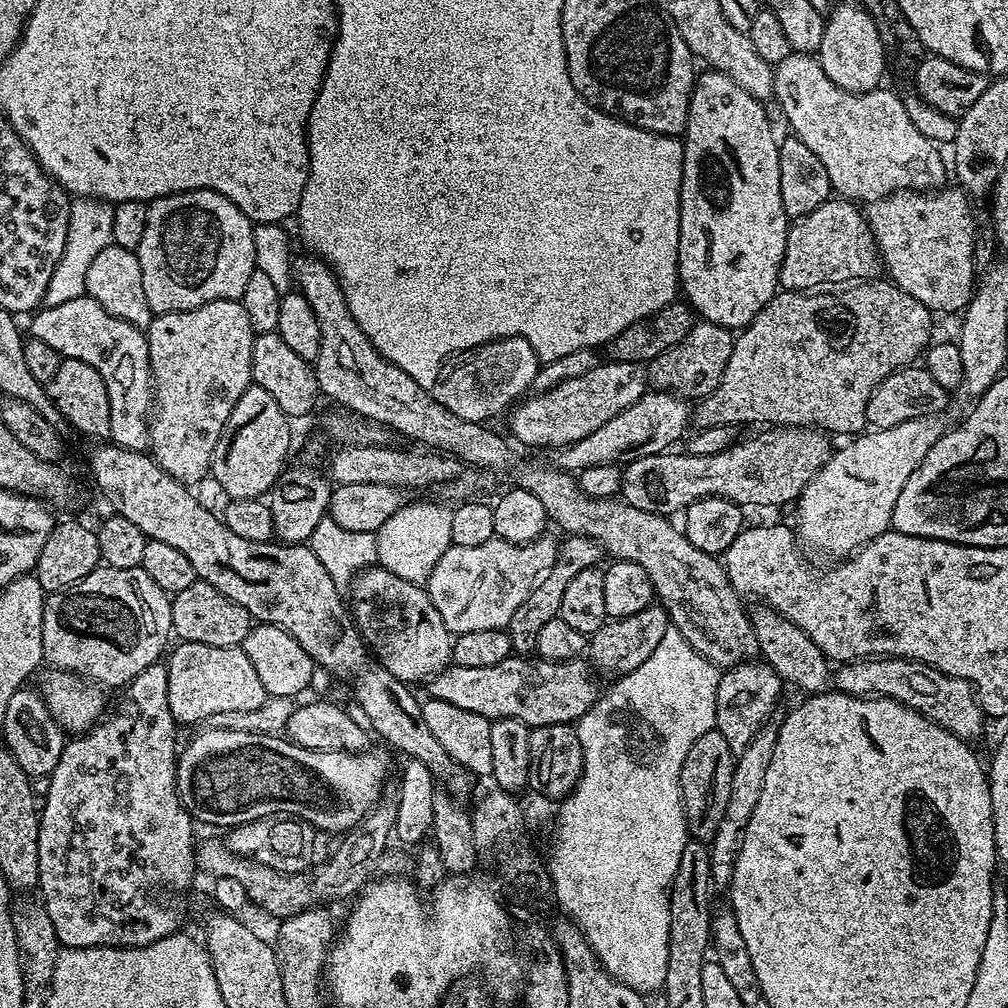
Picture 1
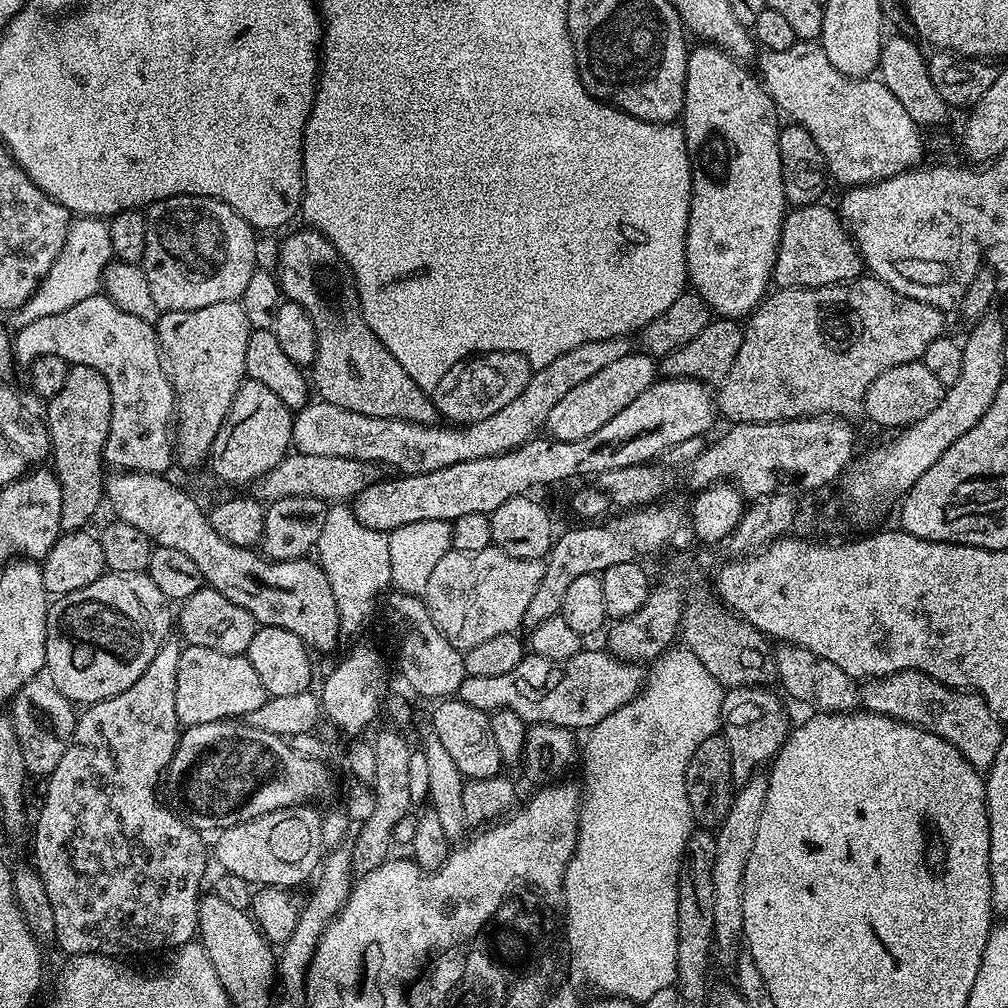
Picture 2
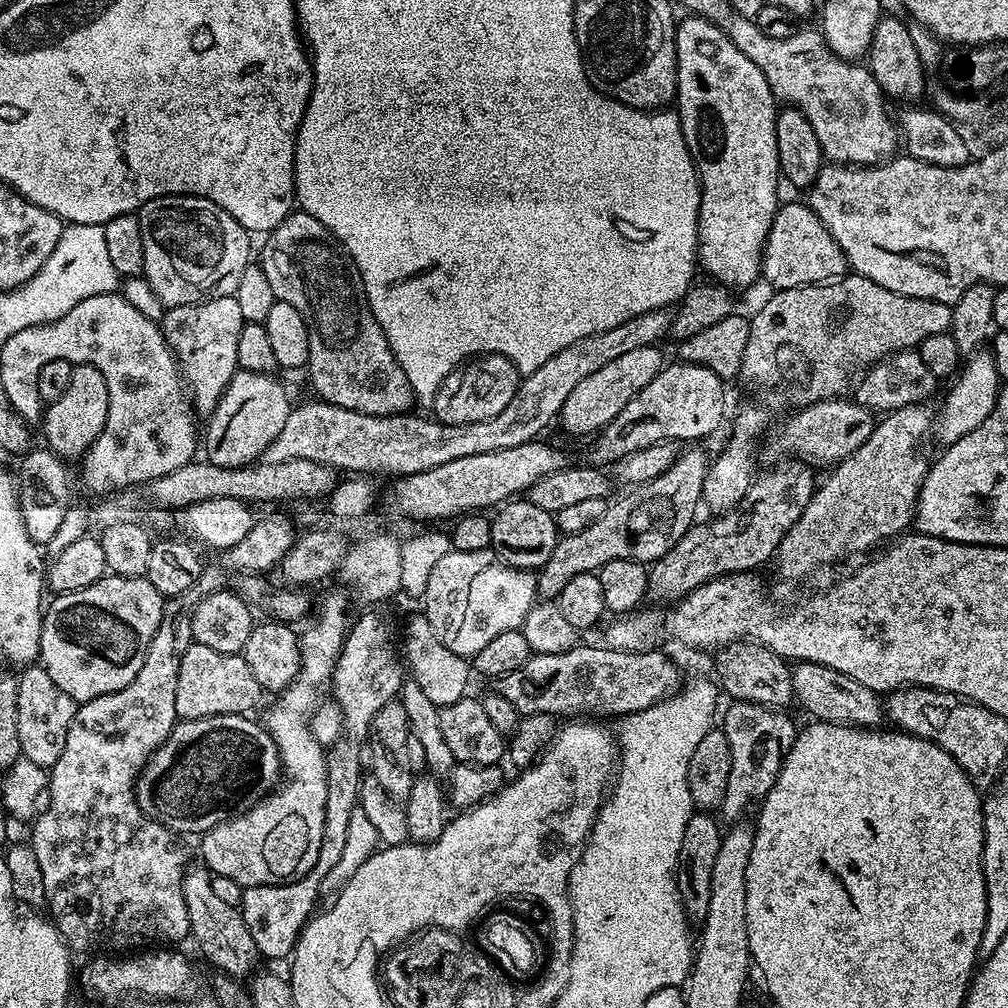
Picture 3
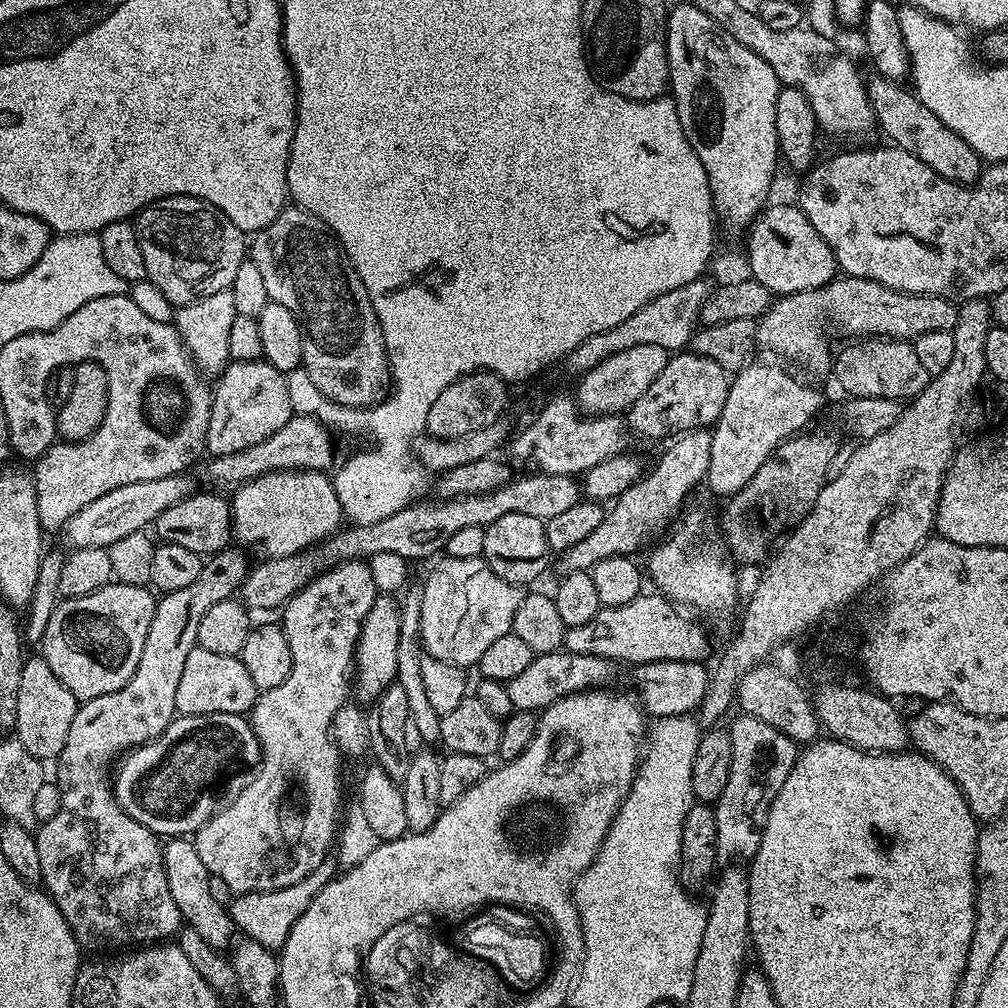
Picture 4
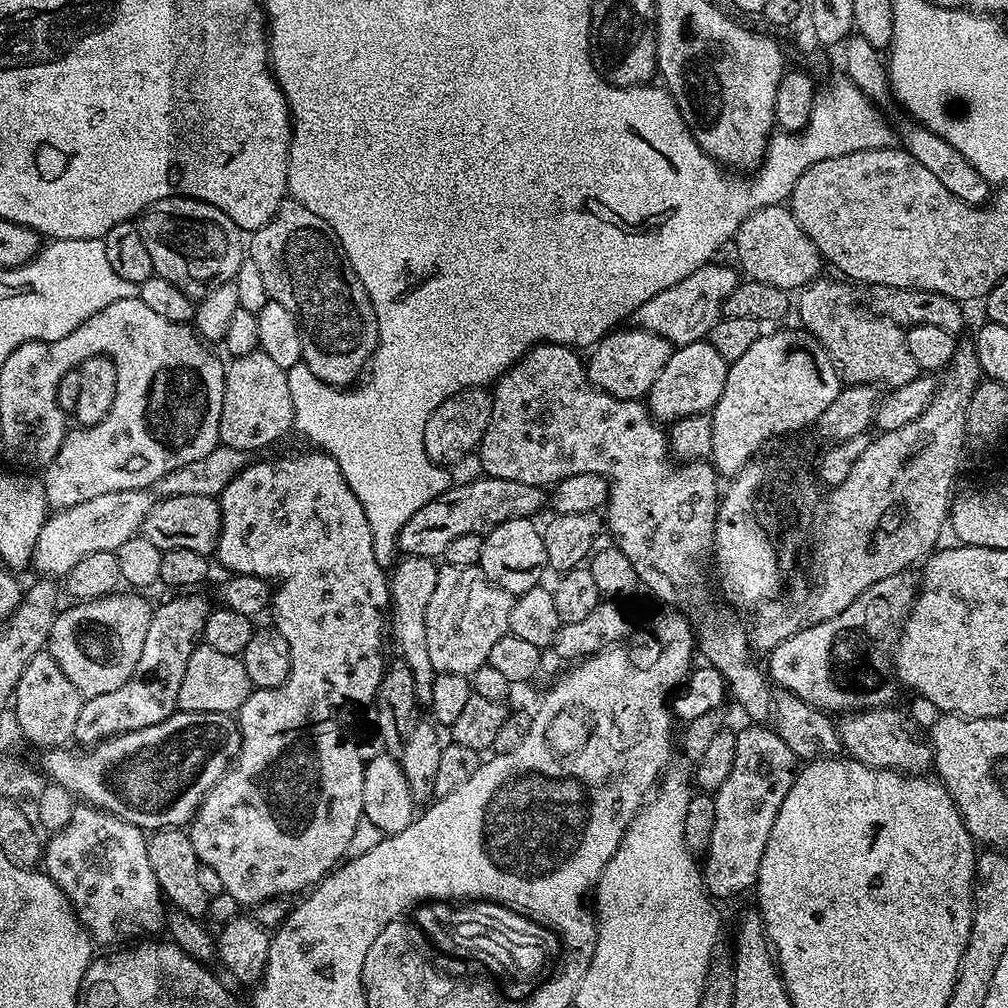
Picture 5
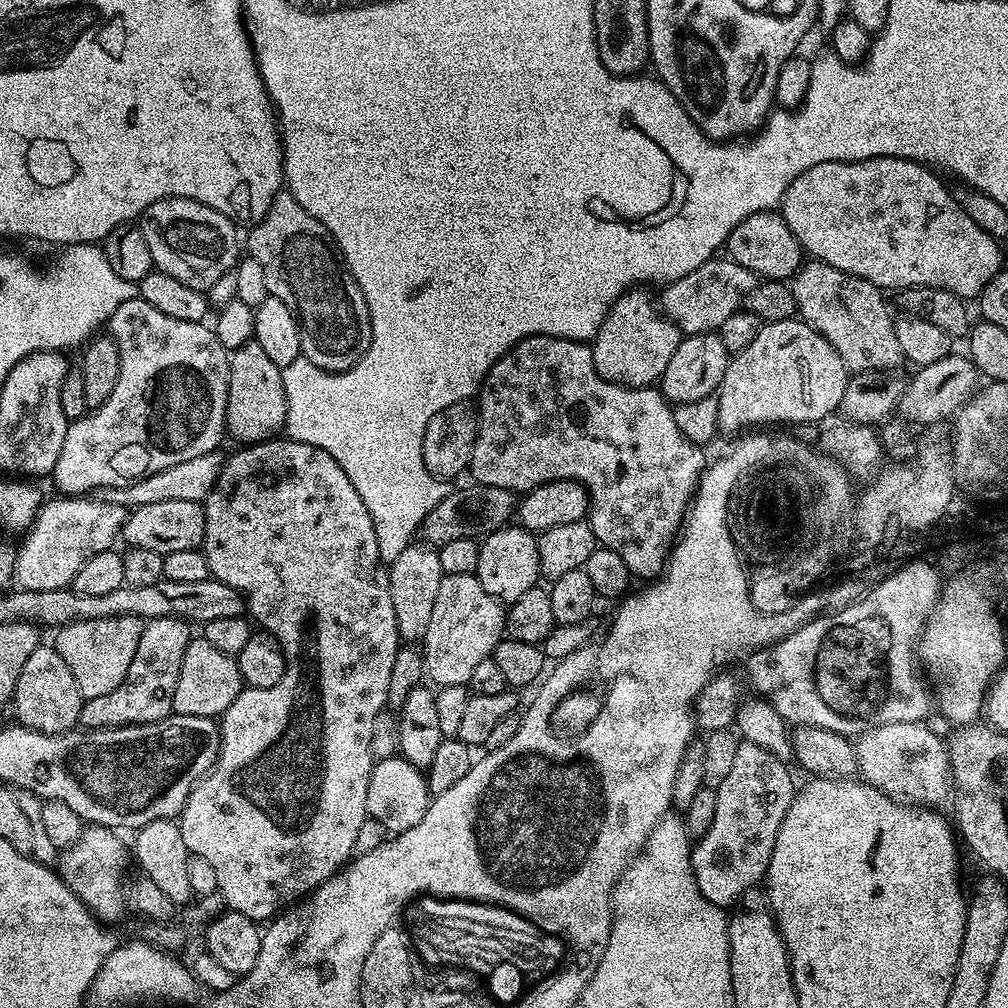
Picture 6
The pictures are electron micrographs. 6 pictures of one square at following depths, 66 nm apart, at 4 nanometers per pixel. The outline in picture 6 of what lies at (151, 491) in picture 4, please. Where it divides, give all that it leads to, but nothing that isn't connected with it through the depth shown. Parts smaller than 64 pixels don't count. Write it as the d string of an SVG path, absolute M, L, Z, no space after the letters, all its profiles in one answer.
M56 498L41 503L40 512L31 528L23 537L24 545L19 545L16 553L16 584L25 592L41 592L42 590L58 590L71 585L74 574L82 570L82 566L94 554L109 551L112 544L121 535L124 527L126 509L120 504L111 504L102 498Z

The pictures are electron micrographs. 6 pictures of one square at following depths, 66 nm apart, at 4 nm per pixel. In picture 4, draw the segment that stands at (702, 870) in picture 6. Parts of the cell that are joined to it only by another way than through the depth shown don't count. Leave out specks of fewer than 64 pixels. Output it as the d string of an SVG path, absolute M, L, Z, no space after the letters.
M740 714L728 728L730 742L733 743L733 762L726 788L715 800L716 821L718 822L718 842L716 859L720 862L732 862L737 856L740 862L751 861L758 850L764 833L764 823L768 817L778 790L782 790L786 778L798 755L798 744L781 730L775 729L761 718Z

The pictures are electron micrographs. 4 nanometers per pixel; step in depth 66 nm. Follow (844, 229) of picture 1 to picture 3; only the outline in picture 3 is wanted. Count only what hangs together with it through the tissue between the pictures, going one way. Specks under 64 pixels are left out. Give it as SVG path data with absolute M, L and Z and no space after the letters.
M781 203L764 243L764 257L760 263L763 279L769 280L773 289L799 288L802 284L826 284L839 280L849 271L848 259L842 254L838 242L822 226L818 214L807 203Z

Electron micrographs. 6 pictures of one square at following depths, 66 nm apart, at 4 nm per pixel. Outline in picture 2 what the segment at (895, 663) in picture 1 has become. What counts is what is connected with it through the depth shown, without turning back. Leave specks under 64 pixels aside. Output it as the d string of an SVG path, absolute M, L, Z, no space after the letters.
M914 670L872 678L865 684L868 685L862 688L862 704L867 711L917 724L930 734L938 734L938 738L953 744L978 769L987 770L994 762L994 754L998 754L998 746L1002 746L1006 732L1000 729L1003 728L1001 721L996 719L990 706L986 706L983 696L939 684L934 678Z

